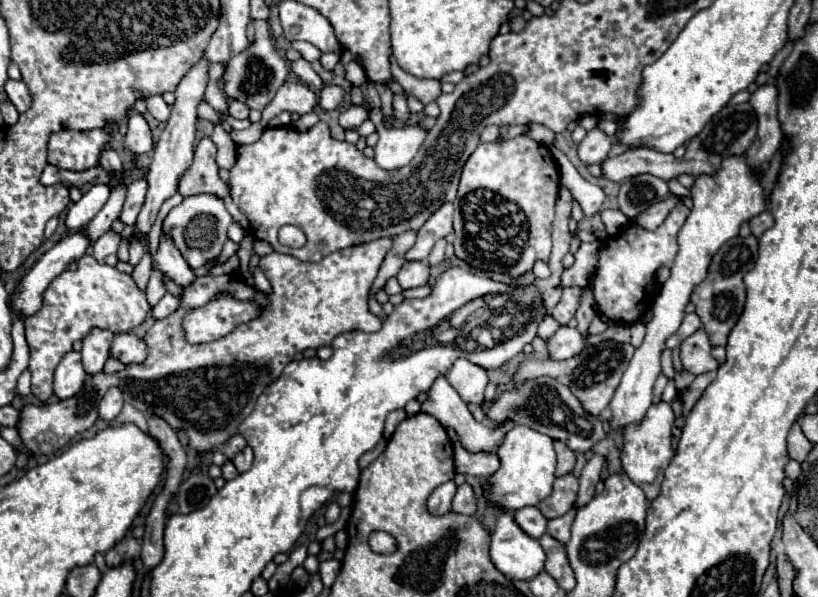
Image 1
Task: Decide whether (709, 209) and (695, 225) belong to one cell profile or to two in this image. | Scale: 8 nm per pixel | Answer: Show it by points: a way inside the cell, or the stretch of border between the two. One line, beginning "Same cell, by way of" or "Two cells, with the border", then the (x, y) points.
Same cell, by way of (697, 235)

